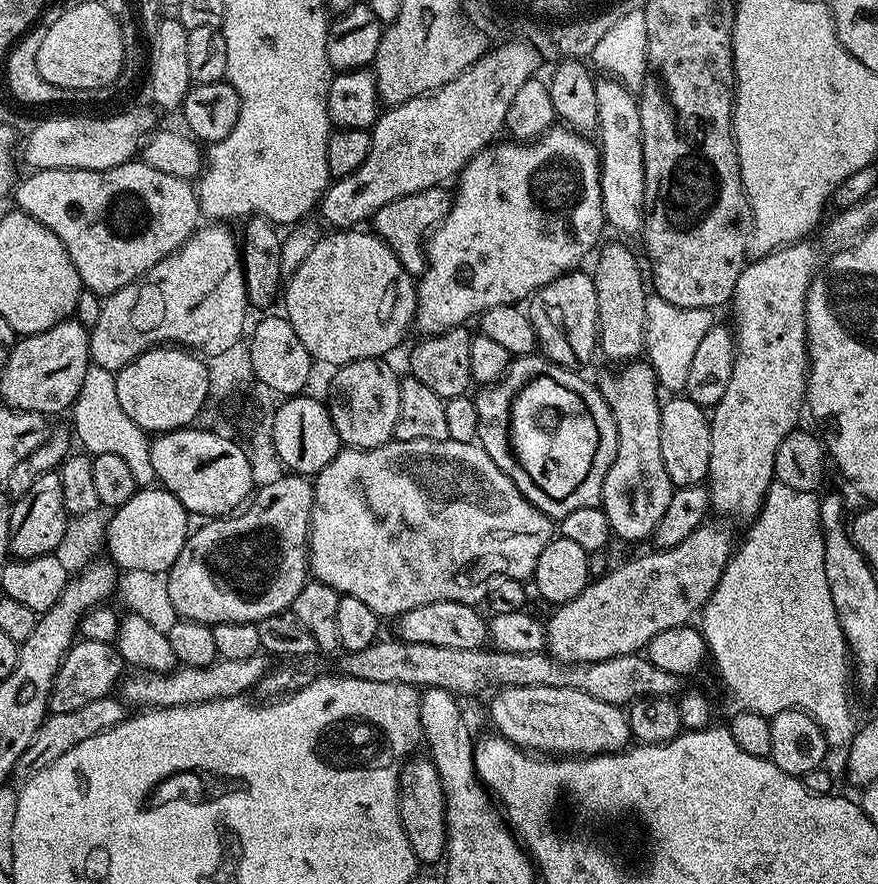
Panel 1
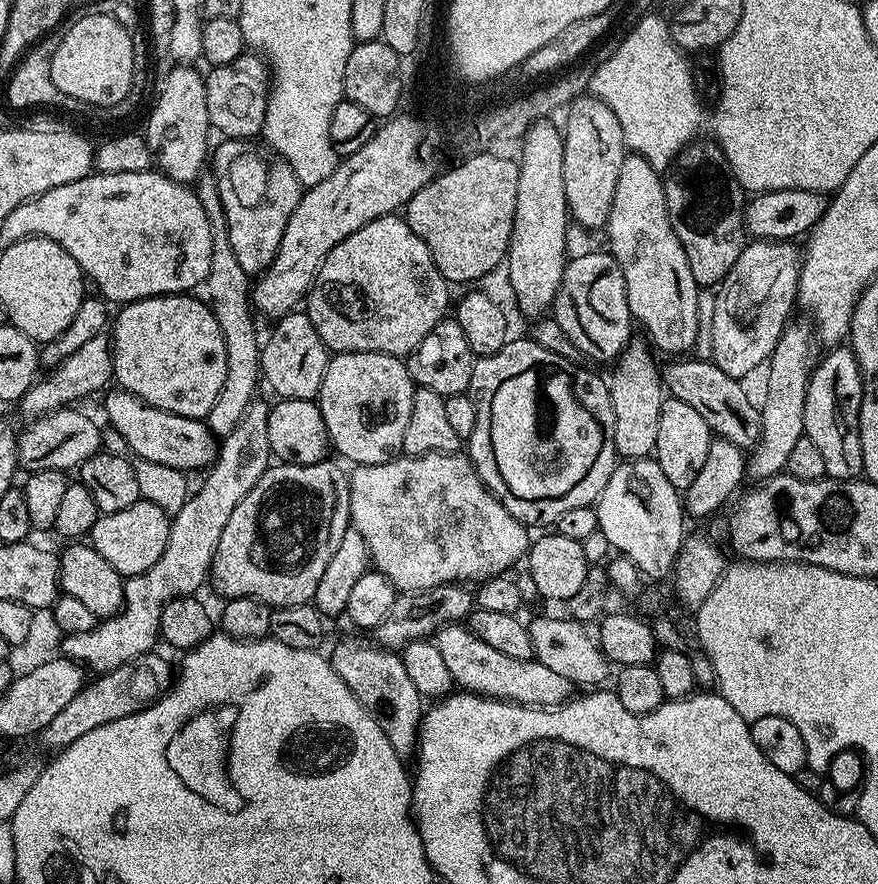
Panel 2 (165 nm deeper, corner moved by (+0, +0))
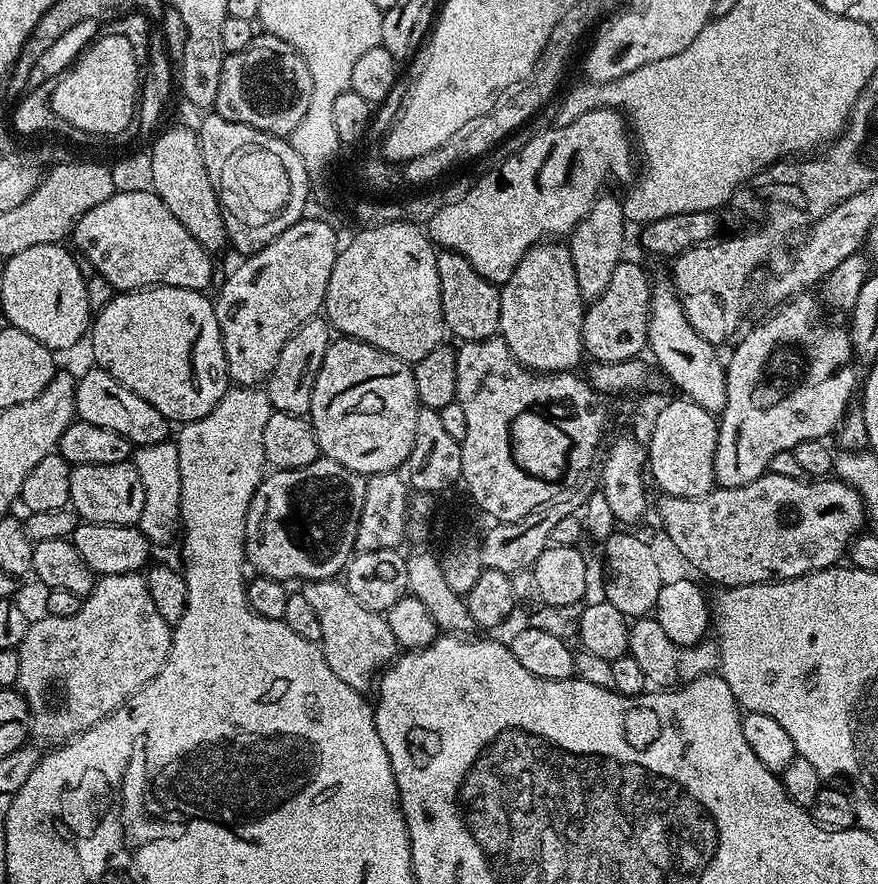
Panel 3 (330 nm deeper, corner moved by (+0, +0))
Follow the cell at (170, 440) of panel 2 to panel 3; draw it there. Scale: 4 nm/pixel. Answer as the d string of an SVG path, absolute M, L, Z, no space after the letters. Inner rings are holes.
M93 367L93 372L82 375L76 382L76 415L79 419L90 422L94 426L106 426L106 430L114 430L122 434L133 446L143 446L167 441L170 436L170 422L146 398L138 398L118 378L114 378L103 368Z

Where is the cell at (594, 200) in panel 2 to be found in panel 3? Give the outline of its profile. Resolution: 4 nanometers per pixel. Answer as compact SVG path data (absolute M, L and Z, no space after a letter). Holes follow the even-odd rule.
M601 194L596 197L590 214L572 232L567 241L570 258L574 262L574 274L578 277L578 290L585 301L599 298L602 290L610 286L610 278L616 267L625 259L624 253L624 206L619 199Z

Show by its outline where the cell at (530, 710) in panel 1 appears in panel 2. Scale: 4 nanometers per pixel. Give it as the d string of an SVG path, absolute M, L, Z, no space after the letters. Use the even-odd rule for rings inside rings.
M463 623L445 624L434 634L434 642L446 667L450 669L452 683L457 689L473 692L475 696L491 696L493 700L511 700L514 704L551 706L563 704L573 695L570 678L562 678L554 670L542 666L536 659L506 658L494 646L486 646L472 629Z

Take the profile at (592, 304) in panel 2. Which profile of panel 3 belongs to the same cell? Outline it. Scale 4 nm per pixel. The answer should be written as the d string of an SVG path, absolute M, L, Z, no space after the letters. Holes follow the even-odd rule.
M631 258L625 259L614 270L610 286L602 290L598 299L591 301L584 309L582 338L584 352L592 355L593 361L601 364L635 360L640 351L648 348L648 323L650 322L650 298L653 281L648 280L644 268Z

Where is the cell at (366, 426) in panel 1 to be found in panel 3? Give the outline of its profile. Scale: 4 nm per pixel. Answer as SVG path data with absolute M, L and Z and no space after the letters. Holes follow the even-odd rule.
M336 338L322 358L322 370L314 382L310 423L316 432L316 441L327 459L338 462L361 474L394 472L407 465L414 446L414 430L421 410L418 390L414 384L413 365L394 358L361 340Z

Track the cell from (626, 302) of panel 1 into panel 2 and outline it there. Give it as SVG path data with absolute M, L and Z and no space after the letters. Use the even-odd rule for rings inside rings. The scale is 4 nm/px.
M633 339L615 361L612 380L607 381L610 402L614 410L614 446L617 457L624 460L643 460L656 451L658 442L658 418L662 418L662 406L666 389L662 368L652 355L653 349L643 339Z

